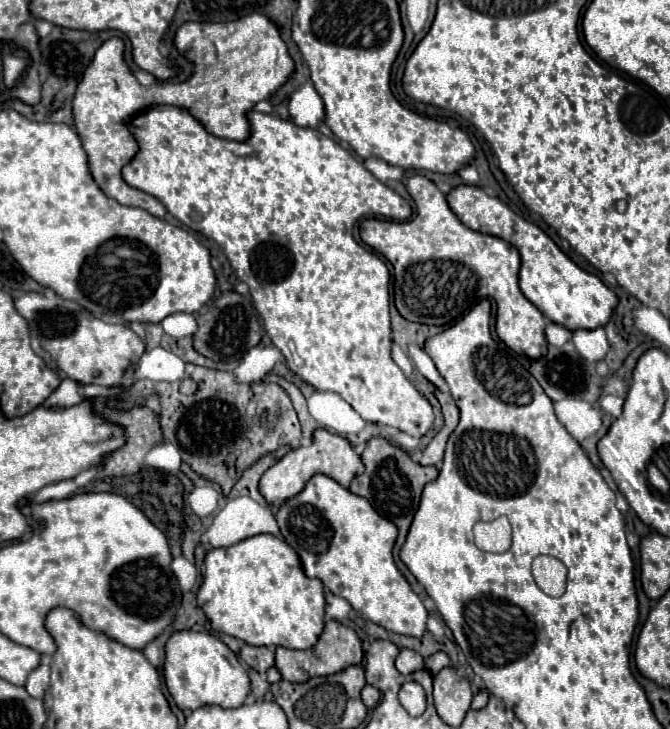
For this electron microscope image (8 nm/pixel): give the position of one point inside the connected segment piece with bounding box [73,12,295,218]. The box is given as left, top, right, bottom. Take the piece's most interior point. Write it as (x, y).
(238, 64)

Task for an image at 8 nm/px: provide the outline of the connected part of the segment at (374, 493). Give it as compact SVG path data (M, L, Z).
M371 438L361 454L361 460L365 464L365 472L353 478L349 490L357 496L367 498L379 516L393 522L399 528L399 544L403 544L417 512L423 486L437 480L437 470L435 466L415 464L407 452L389 444L385 438Z

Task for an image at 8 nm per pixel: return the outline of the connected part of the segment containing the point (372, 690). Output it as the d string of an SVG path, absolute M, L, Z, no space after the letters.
M365 686L363 690L361 690L361 700L363 700L363 704L367 706L367 708L373 708L377 702L379 702L379 698L381 698L381 692L375 688L375 686Z

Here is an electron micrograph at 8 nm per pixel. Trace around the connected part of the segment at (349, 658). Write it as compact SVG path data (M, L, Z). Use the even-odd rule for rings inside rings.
M329 620L325 624L325 630L319 638L319 642L309 648L309 650L287 650L287 648L277 648L277 654L275 654L275 666L277 670L281 672L281 676L289 682L307 682L309 678L315 678L315 676L329 676L329 674L337 674L341 670L345 670L347 666L353 666L353 664L361 664L363 660L363 650L361 650L361 640L357 638L355 630L343 626L341 622L335 622L335 620Z

